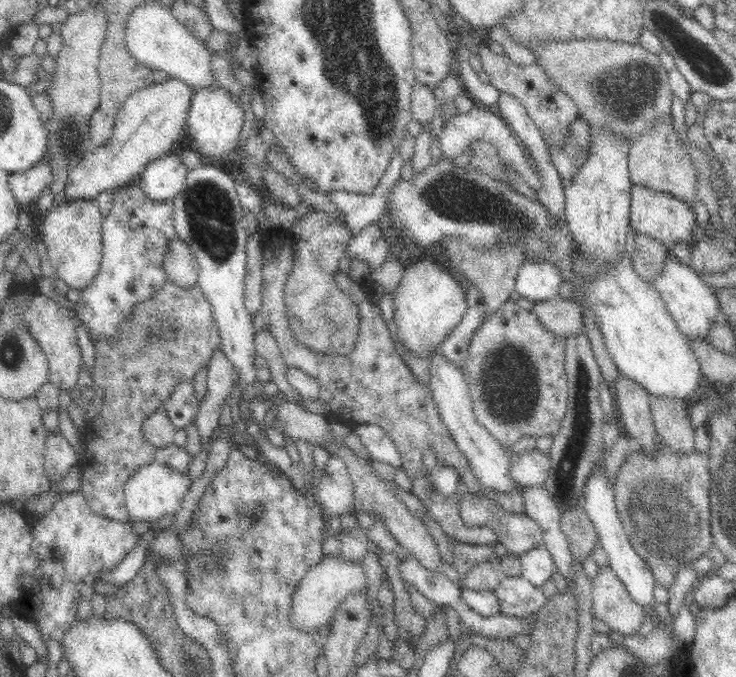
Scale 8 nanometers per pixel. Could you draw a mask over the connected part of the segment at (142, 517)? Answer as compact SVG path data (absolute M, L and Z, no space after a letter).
M158 462L142 466L136 470L135 474L132 474L123 491L130 522L146 522L146 520L152 522L165 514L177 513L193 481L188 474Z

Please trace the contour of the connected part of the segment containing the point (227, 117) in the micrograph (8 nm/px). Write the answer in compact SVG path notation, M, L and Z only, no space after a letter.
M219 86L202 88L194 94L186 118L186 139L190 149L202 154L208 161L217 156L226 157L236 146L246 122L246 108L234 94Z

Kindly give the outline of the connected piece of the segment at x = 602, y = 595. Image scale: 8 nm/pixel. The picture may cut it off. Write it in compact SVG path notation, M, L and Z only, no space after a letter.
M609 566L600 569L591 582L596 620L606 622L611 630L623 635L636 635L648 616L646 607L634 601L626 585Z

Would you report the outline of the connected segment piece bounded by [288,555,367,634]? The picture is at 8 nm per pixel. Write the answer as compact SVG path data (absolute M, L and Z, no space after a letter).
M332 557L312 566L307 574L299 580L291 594L288 620L292 630L312 634L328 625L338 603L348 594L359 588L367 588L367 577L358 561L344 561L342 558Z

